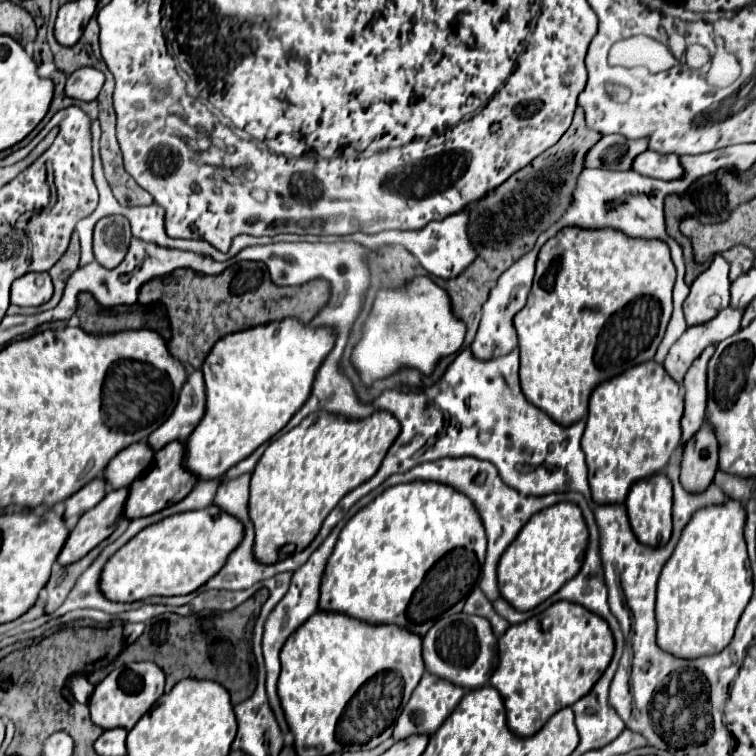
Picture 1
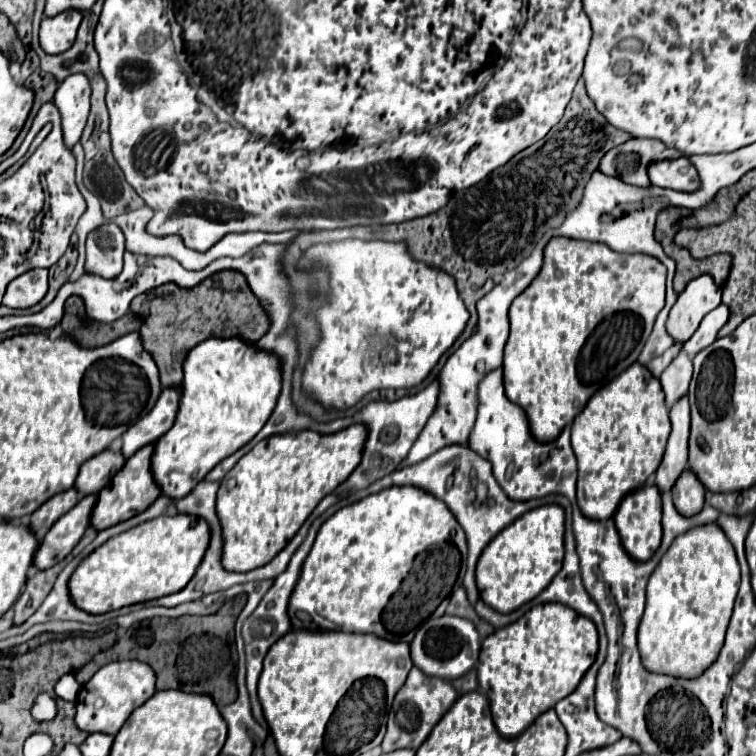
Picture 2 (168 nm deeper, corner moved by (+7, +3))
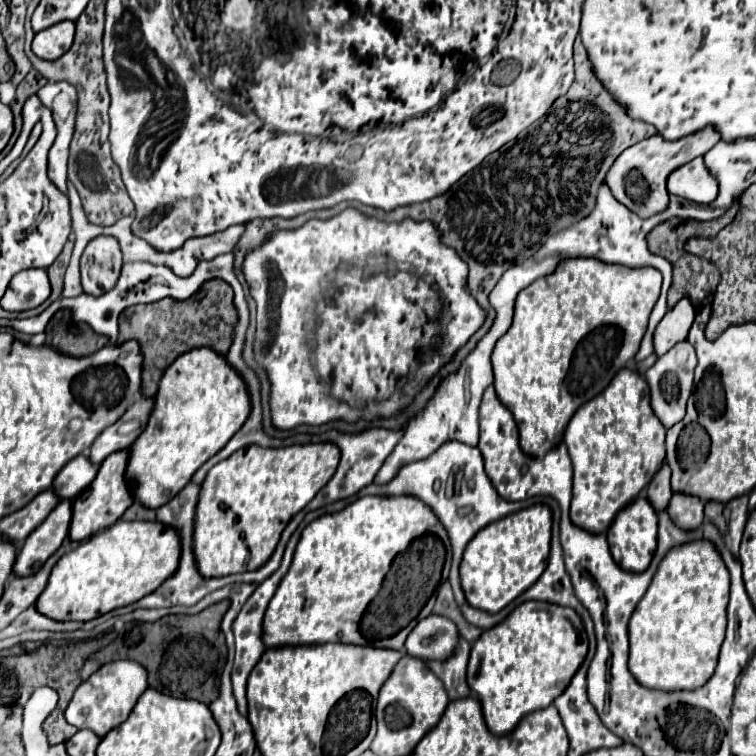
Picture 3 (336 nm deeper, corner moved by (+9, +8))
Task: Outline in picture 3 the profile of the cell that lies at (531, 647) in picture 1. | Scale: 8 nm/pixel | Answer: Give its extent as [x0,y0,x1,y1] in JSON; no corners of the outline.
[467,602,587,734]

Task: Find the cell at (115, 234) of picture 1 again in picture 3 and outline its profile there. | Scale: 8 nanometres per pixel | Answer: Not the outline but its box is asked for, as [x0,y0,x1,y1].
[81,236,122,294]

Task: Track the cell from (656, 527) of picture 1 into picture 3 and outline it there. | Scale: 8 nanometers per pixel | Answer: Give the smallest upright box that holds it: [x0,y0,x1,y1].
[607,498,657,572]

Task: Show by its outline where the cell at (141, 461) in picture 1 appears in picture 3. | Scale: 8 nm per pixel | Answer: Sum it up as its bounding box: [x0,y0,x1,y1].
[53,456,99,498]

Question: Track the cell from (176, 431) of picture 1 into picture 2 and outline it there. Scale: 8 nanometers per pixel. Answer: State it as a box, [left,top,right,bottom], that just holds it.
[121,389,181,459]

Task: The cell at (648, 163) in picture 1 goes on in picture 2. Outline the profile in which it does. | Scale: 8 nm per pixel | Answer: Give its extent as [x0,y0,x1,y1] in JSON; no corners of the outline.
[649,157,701,193]

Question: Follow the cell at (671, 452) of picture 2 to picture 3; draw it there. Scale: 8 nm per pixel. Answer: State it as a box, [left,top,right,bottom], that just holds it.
[647,462,673,510]

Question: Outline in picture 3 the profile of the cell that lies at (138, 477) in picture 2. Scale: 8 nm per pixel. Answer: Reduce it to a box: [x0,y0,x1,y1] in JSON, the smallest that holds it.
[69,450,135,542]

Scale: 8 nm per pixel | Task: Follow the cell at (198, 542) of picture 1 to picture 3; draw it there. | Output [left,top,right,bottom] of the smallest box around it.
[37,522,181,620]

